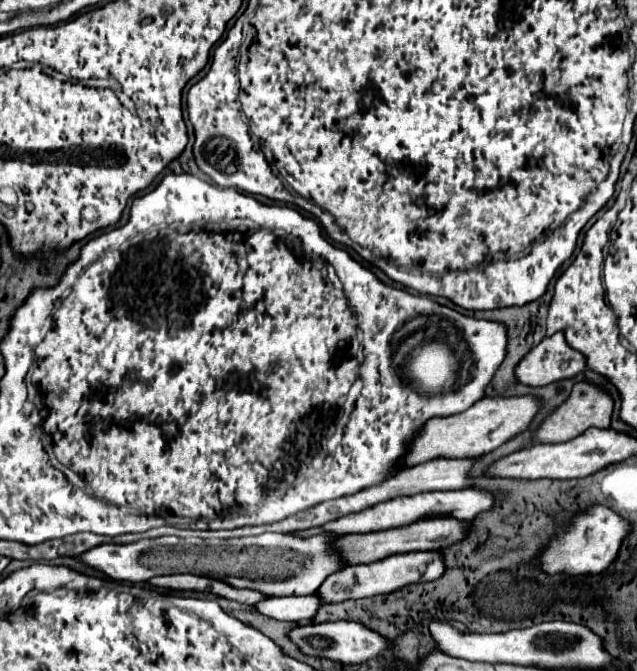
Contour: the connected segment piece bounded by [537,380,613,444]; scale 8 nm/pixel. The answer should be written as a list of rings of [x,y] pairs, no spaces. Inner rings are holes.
[[[583,380],[583,382],[577,382],[573,386],[571,396],[551,416],[545,418],[545,422],[537,430],[537,438],[543,444],[567,442],[571,438],[583,434],[591,426],[595,426],[595,428],[609,428],[611,414],[613,414],[613,398],[611,398],[611,394],[605,388],[601,388],[601,386],[593,384],[593,382]]]

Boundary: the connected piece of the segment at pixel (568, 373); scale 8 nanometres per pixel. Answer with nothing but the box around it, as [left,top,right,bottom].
[517,332,587,386]

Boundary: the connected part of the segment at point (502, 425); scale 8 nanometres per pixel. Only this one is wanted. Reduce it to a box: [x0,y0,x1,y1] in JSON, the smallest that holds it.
[407,394,543,466]

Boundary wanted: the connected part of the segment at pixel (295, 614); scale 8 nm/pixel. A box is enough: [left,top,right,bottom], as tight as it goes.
[255,596,319,620]

